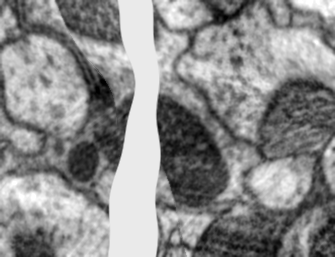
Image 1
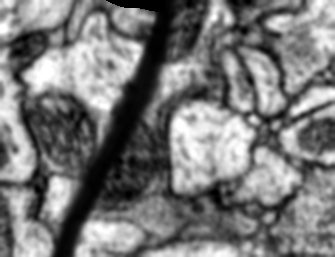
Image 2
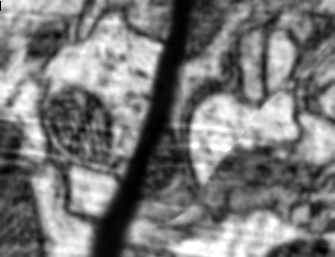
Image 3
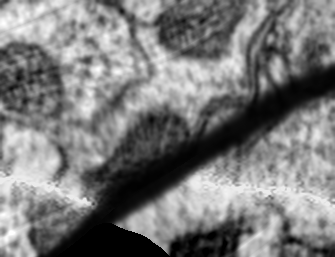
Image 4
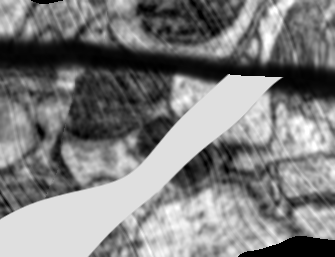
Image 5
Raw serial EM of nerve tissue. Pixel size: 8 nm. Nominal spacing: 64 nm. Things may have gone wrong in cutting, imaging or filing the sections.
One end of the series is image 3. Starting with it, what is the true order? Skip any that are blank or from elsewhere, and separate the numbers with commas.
3, 2, 4, 1, 5

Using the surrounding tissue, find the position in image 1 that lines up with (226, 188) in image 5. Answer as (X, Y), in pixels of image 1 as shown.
(43, 174)

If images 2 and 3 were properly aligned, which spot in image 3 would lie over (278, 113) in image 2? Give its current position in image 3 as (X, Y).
(311, 76)

